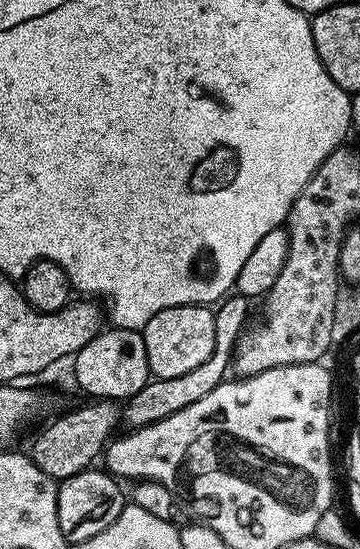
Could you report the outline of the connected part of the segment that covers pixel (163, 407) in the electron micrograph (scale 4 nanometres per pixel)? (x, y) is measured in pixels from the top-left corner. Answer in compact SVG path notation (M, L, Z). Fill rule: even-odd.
M233 294L218 303L214 316L214 354L209 360L201 364L201 367L195 368L190 372L179 377L169 378L153 378L150 379L145 388L141 388L133 397L129 398L122 407L121 416L129 424L132 429L139 429L156 423L157 420L163 420L167 416L171 416L174 412L179 412L183 408L187 408L196 400L201 400L203 396L207 396L213 388L222 383L227 374L226 370L230 369L233 353L236 344L245 325L249 314L250 301L240 294Z

